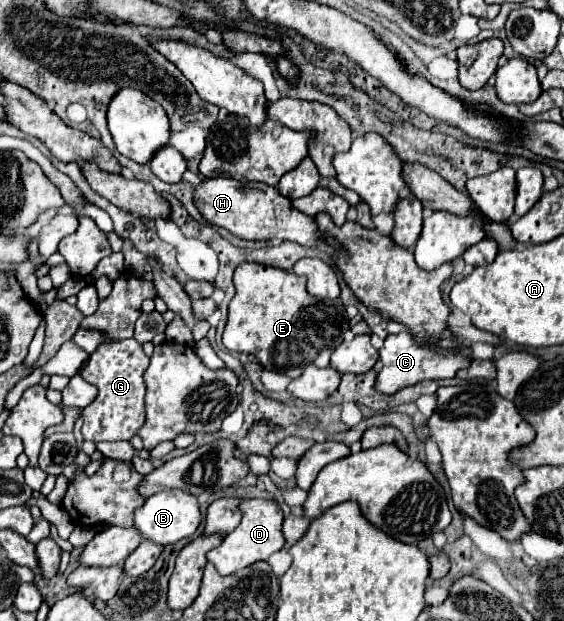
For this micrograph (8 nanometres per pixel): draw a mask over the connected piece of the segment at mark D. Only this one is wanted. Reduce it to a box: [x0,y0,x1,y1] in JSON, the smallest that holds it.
[207,498,285,576]

